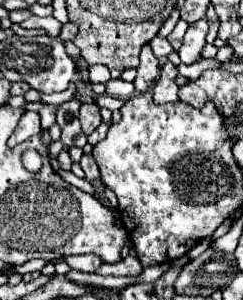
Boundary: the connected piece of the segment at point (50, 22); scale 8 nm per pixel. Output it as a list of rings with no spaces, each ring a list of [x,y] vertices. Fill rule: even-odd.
[[[32,16],[23,22],[20,23],[20,25],[23,28],[44,30],[48,38],[52,38],[52,40],[60,40],[60,28],[62,28],[62,24],[60,24],[60,22],[58,22],[58,20],[56,20],[56,18],[52,16],[49,17]],[[31,22],[39,22],[39,23],[37,23],[37,26],[31,26],[31,24],[33,24]]]

